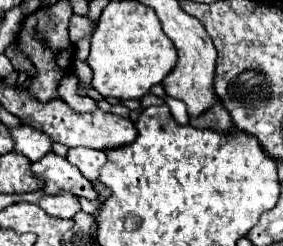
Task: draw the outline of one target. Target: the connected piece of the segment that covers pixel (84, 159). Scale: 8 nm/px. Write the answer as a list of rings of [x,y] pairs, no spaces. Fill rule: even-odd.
[[[69,148],[69,156],[67,160],[71,160],[83,176],[87,176],[87,180],[97,188],[99,198],[97,202],[105,200],[105,196],[109,194],[109,190],[97,182],[97,172],[99,168],[105,164],[105,154],[101,150],[89,150],[89,148]]]

